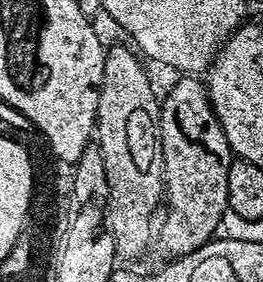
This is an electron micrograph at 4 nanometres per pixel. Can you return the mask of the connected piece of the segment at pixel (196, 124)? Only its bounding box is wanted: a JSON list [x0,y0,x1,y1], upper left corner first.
[156,77,232,257]

